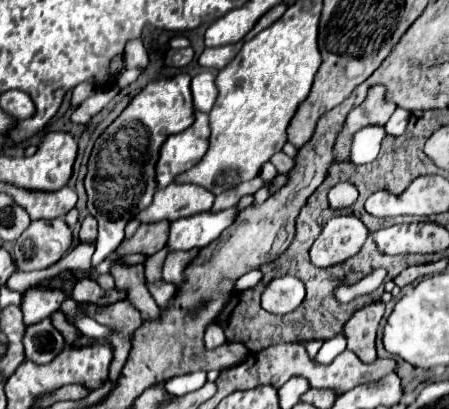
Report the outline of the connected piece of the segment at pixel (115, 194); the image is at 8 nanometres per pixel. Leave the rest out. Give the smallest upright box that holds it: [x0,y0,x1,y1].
[84,74,194,266]

